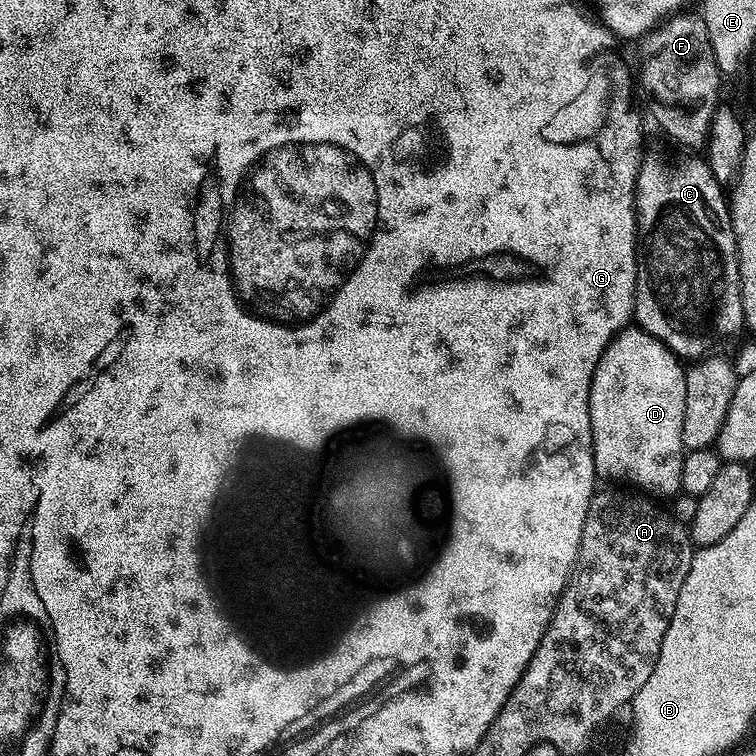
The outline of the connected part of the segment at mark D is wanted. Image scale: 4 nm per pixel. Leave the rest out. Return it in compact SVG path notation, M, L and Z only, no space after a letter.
M629 326L616 333L594 370L590 386L588 405L597 477L621 480L624 483L621 485L631 486L652 498L672 498L680 492L682 462L686 451L682 442L682 422L686 418L685 371L681 357L644 328Z

